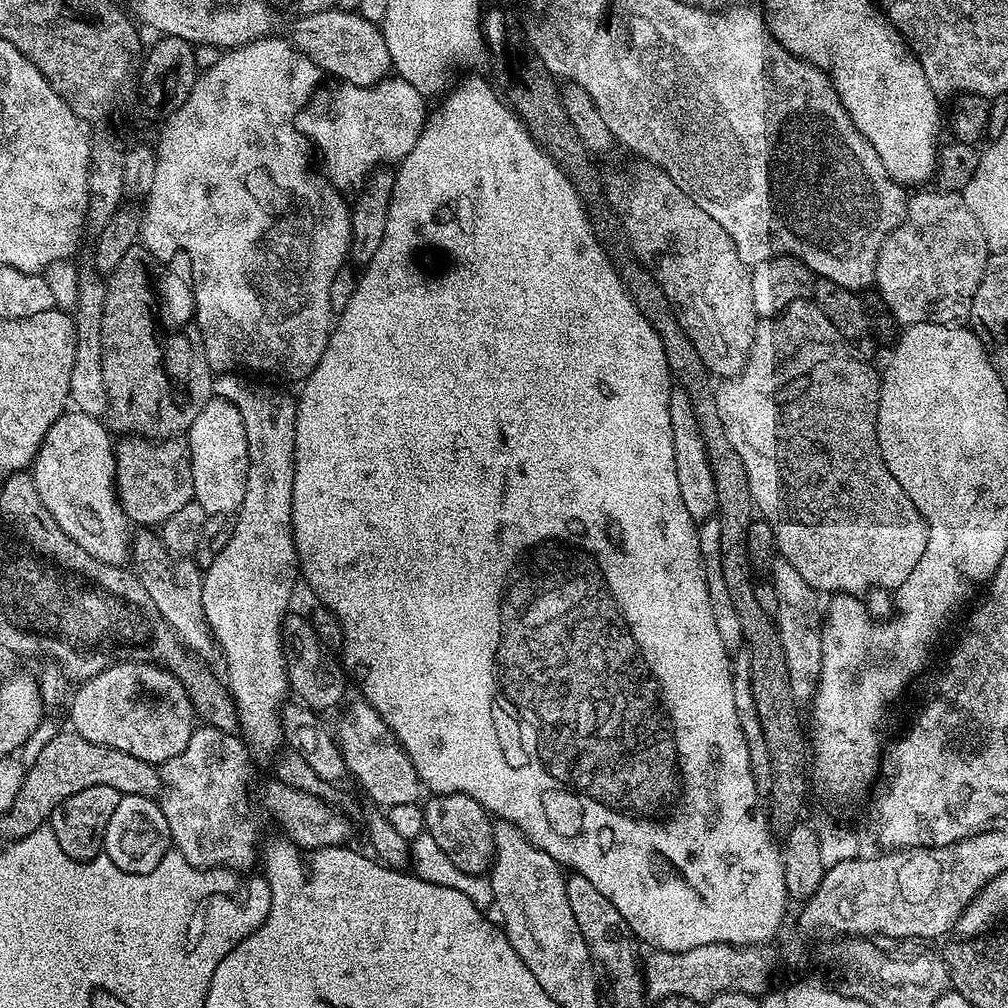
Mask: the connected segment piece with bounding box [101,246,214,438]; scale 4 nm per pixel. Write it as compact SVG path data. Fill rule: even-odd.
M130 248L107 277L101 328L102 369L108 395L106 416L120 434L176 438L187 433L206 402L213 399L214 376L208 370L181 370L177 376L170 376L166 370L165 337L160 336L162 324L158 319L158 288L153 273L152 276L148 273L148 259L147 248Z

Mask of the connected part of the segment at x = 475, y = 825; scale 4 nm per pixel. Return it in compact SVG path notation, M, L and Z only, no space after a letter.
M461 792L454 794L436 794L431 797L429 804L423 805L424 827L427 834L438 842L438 847L466 874L483 876L491 869L492 853L494 852L493 817L474 798Z

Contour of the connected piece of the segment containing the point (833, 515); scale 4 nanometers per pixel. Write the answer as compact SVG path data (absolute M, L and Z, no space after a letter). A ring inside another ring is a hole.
M808 298L795 300L780 315L761 319L757 323L752 351L748 354L744 369L737 376L721 379L714 388L718 418L722 418L722 426L726 426L726 434L734 445L734 450L738 450L738 458L742 458L742 466L746 466L746 478L750 482L755 511L771 526L772 536L776 539L775 551L786 562L790 562L790 566L794 566L794 570L798 570L798 574L802 574L802 578L806 578L806 582L810 582L810 586L821 594L864 594L874 588L900 588L902 582L910 578L910 570L918 566L928 541L928 523L924 521L918 506L910 502L910 494L902 490L898 478L890 474L878 446L876 419L881 373L875 372L866 361L859 360L848 348L851 348L849 341L844 339L834 321L826 318L826 314L815 302Z

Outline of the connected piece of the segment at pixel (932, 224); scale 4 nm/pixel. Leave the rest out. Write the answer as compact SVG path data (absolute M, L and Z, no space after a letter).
M920 190L908 197L908 209L904 221L882 242L876 263L875 291L885 299L892 316L901 325L950 324L967 321L978 282L986 270L990 249L978 226L978 218L970 214L963 195L954 192Z

